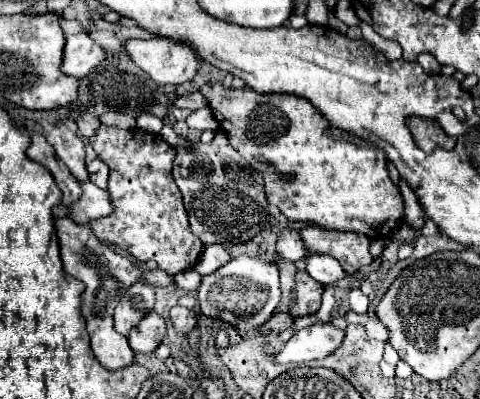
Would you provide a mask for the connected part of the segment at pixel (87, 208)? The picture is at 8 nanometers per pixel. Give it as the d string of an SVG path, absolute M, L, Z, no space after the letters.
M86 181L82 183L82 199L74 203L74 207L68 209L68 217L76 223L90 223L100 217L108 217L114 211L114 205L110 203L108 191L102 191L100 187L94 187L94 183Z

